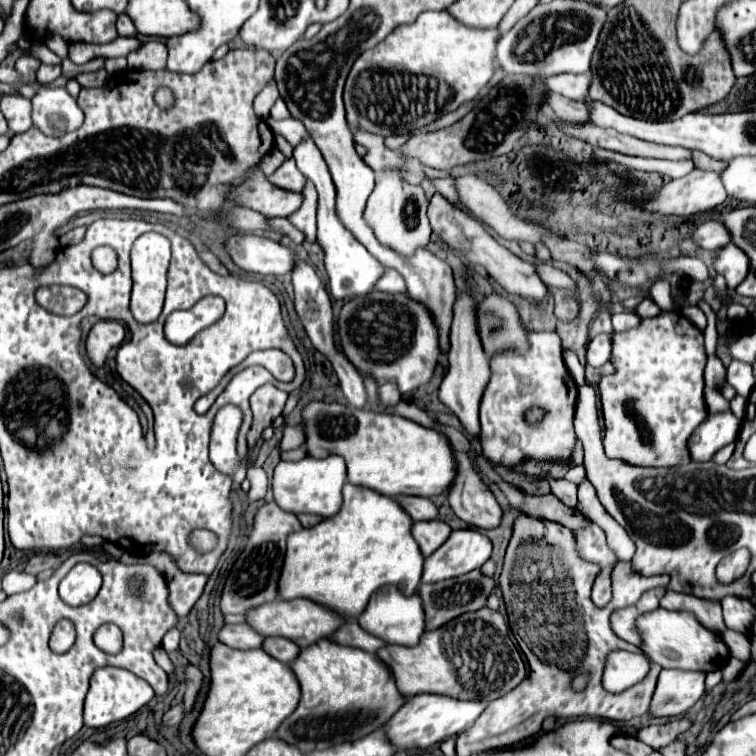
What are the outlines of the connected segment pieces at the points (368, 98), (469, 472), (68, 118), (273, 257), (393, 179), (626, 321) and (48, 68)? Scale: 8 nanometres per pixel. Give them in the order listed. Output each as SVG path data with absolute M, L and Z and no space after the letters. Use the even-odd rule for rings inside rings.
M421 13L413 25L399 25L377 47L361 53L351 67L345 83L343 101L351 131L369 131L373 135L407 135L431 125L439 115L455 111L461 103L475 99L491 81L495 71L495 45L501 33L497 29L471 29L455 21L449 13Z
M463 451L457 455L457 481L449 489L447 499L451 509L459 519L481 529L493 529L501 523L501 507L495 501L491 489L481 481L479 473L473 469L471 459Z
M65 87L57 89L39 89L31 99L33 125L45 135L61 137L69 131L75 131L83 123L83 111L77 101L65 91Z
M231 235L225 249L233 263L249 273L285 275L291 273L295 251L261 235Z
M387 171L379 175L375 189L367 201L365 221L373 229L381 245L397 251L399 255L411 257L417 249L427 247L431 237L431 225L427 219L427 203L429 199L425 197L425 191L421 187L403 183L399 171Z
M621 311L621 313L613 315L613 329L615 331L625 331L625 329L637 327L639 323L641 323L641 317L637 317L631 311Z
M41 65L37 71L39 83L51 83L61 75L61 65Z

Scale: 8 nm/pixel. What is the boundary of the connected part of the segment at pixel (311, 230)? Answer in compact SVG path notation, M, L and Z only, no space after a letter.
M307 179L305 189L301 189L303 195L303 203L301 209L297 209L297 213L293 213L293 217L289 217L289 221L301 229L307 235L307 241L315 241L315 215L317 215L317 191L313 189L313 181Z

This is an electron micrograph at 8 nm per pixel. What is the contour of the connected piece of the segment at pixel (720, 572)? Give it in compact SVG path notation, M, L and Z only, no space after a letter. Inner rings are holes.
M739 549L735 553L731 553L729 557L725 557L725 561L721 561L716 568L716 577L723 581L723 585L733 583L737 577L743 577L745 569L749 567L751 561L751 553L747 549Z

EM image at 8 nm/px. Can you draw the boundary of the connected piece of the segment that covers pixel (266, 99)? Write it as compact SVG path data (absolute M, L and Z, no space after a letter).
M265 85L265 89L255 97L255 103L253 103L257 117L261 117L263 121L267 121L269 119L269 109L271 109L271 105L277 99L279 99L279 93L277 93L275 85Z

